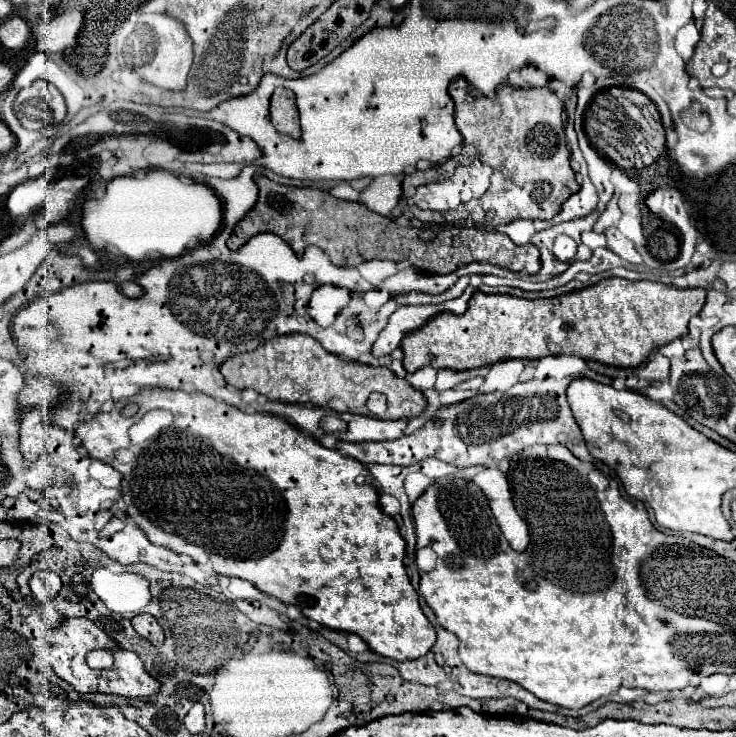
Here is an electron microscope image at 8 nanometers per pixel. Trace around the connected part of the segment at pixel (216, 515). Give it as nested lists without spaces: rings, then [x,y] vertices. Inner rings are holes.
[[[143,389],[143,401],[151,401],[151,409],[167,409],[173,415],[177,415],[175,425],[171,427],[169,433],[165,433],[163,437],[155,439],[155,441],[147,441],[141,445],[133,445],[129,443],[129,435],[127,429],[133,425],[135,419],[125,419],[119,415],[121,407],[125,401],[117,401],[115,409],[109,413],[97,413],[93,419],[83,421],[77,429],[75,429],[75,437],[81,439],[81,447],[87,449],[91,459],[99,459],[107,465],[111,465],[115,471],[119,471],[123,475],[123,483],[121,483],[121,497],[127,505],[127,515],[137,523],[137,527],[147,533],[151,543],[163,545],[175,553],[181,555],[189,555],[195,559],[195,563],[201,565],[211,565],[215,573],[225,575],[225,577],[239,577],[245,581],[251,581],[257,589],[261,589],[263,593],[289,603],[289,605],[297,605],[299,611],[329,627],[335,631],[345,631],[345,633],[355,633],[359,635],[371,651],[395,659],[395,661],[413,661],[419,659],[423,655],[429,653],[429,649],[435,645],[435,627],[429,623],[429,619],[425,617],[425,613],[421,611],[419,605],[419,595],[413,589],[413,585],[409,583],[409,577],[405,573],[403,567],[403,549],[405,549],[405,541],[399,535],[397,523],[383,515],[379,509],[379,499],[377,499],[377,489],[371,485],[373,477],[369,477],[369,471],[365,465],[361,465],[355,459],[343,457],[337,449],[327,449],[323,447],[319,441],[315,441],[311,435],[303,433],[301,429],[297,429],[295,425],[287,423],[285,419],[277,417],[277,415],[265,415],[265,413],[245,413],[233,405],[227,405],[223,401],[215,401],[209,395],[203,393],[185,393],[185,391],[175,391],[175,389]],[[117,449],[127,449],[133,453],[133,459],[129,463],[121,463],[115,457]]]

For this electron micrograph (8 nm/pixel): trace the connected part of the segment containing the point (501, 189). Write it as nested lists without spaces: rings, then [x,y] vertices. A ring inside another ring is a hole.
[[[457,77],[449,85],[449,95],[455,101],[455,121],[463,139],[477,151],[481,163],[493,169],[493,175],[491,187],[481,199],[441,213],[443,219],[455,223],[471,215],[475,225],[489,229],[511,223],[513,219],[553,219],[561,203],[579,191],[575,171],[569,165],[569,149],[561,121],[563,101],[547,87],[517,89],[511,85],[499,87],[491,99],[475,97],[463,77]],[[489,211],[493,211],[493,217],[487,217]]]

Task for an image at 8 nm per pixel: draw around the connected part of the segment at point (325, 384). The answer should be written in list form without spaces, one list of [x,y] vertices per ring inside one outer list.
[[[299,333],[275,337],[255,351],[229,357],[229,361],[225,361],[219,369],[229,385],[237,389],[255,389],[271,401],[313,403],[317,407],[333,409],[337,413],[369,415],[365,401],[371,391],[379,391],[387,395],[387,411],[383,419],[415,417],[425,407],[423,393],[415,391],[405,379],[397,377],[391,369],[345,361],[325,351],[313,337]]]

